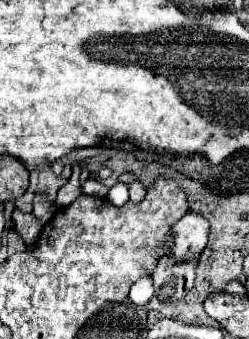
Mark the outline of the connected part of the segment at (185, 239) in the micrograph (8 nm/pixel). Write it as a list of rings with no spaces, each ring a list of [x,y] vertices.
[[[194,211],[186,213],[172,227],[172,233],[174,233],[174,249],[172,249],[172,255],[178,261],[188,261],[196,253],[200,253],[206,247],[208,227],[210,227],[210,223],[206,223],[206,217],[198,215]]]

